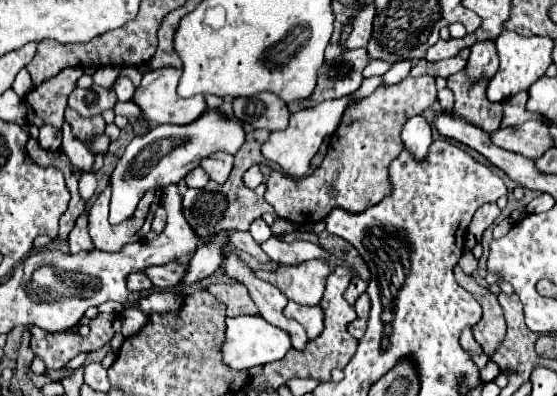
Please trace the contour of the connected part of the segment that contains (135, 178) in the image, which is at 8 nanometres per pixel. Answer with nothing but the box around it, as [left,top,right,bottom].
[110,109,246,223]

